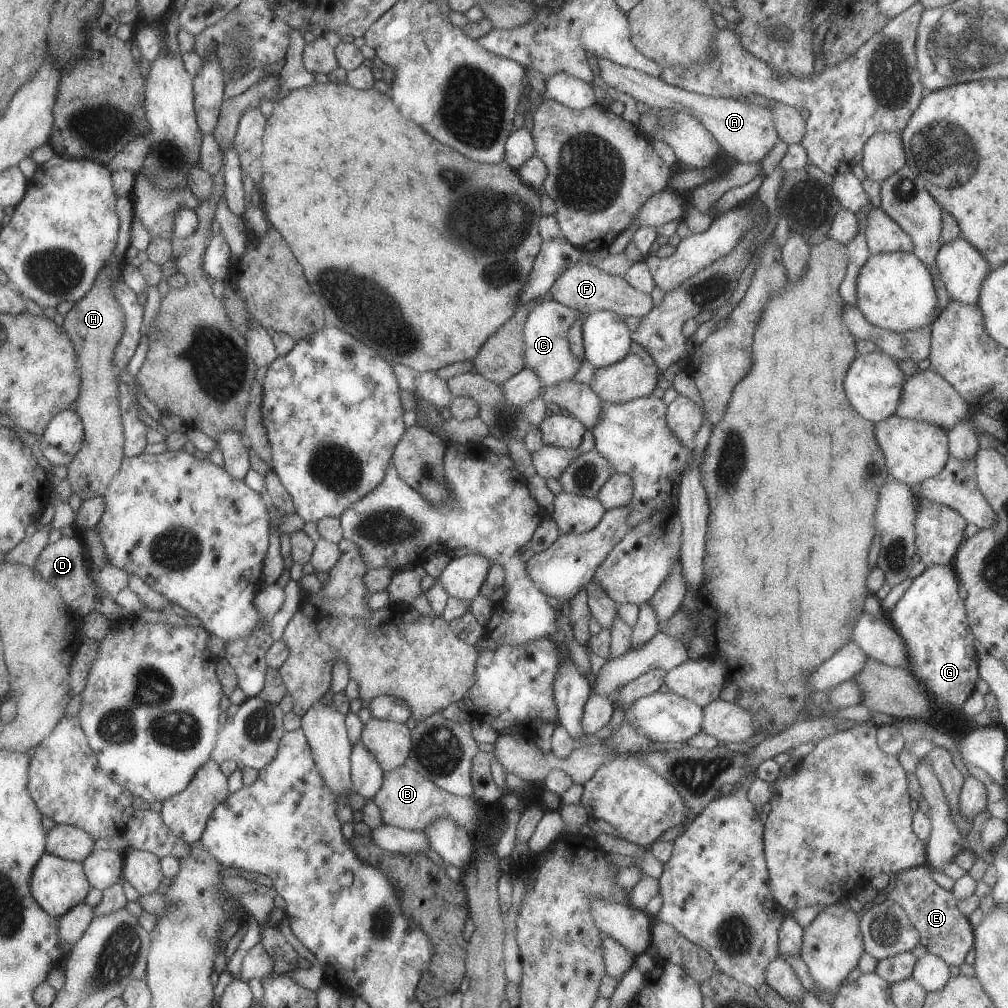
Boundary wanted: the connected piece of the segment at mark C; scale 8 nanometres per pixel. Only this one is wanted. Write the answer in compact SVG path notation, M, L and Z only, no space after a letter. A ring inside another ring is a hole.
M553 299L541 300L532 310L527 312L523 326L523 358L525 368L533 370L541 386L553 386L571 380L581 366L571 354L567 340L569 327L579 318L579 313Z

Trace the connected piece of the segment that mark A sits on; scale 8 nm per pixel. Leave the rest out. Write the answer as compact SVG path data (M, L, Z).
M597 58L599 76L609 88L629 94L636 102L643 102L650 108L685 112L701 122L712 134L720 148L735 162L757 164L780 140L775 132L771 112L767 107L746 103L744 100L709 97L665 84L659 77L643 74L638 70L622 67L603 58Z

